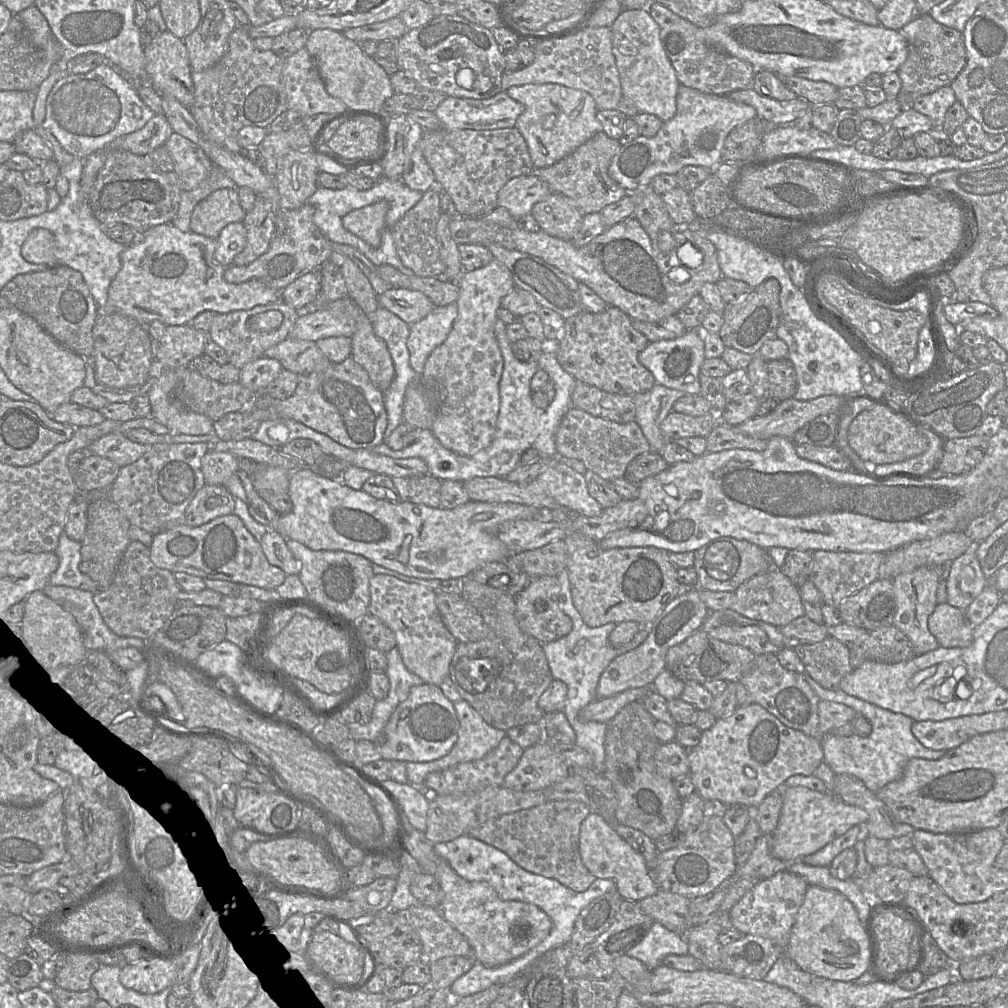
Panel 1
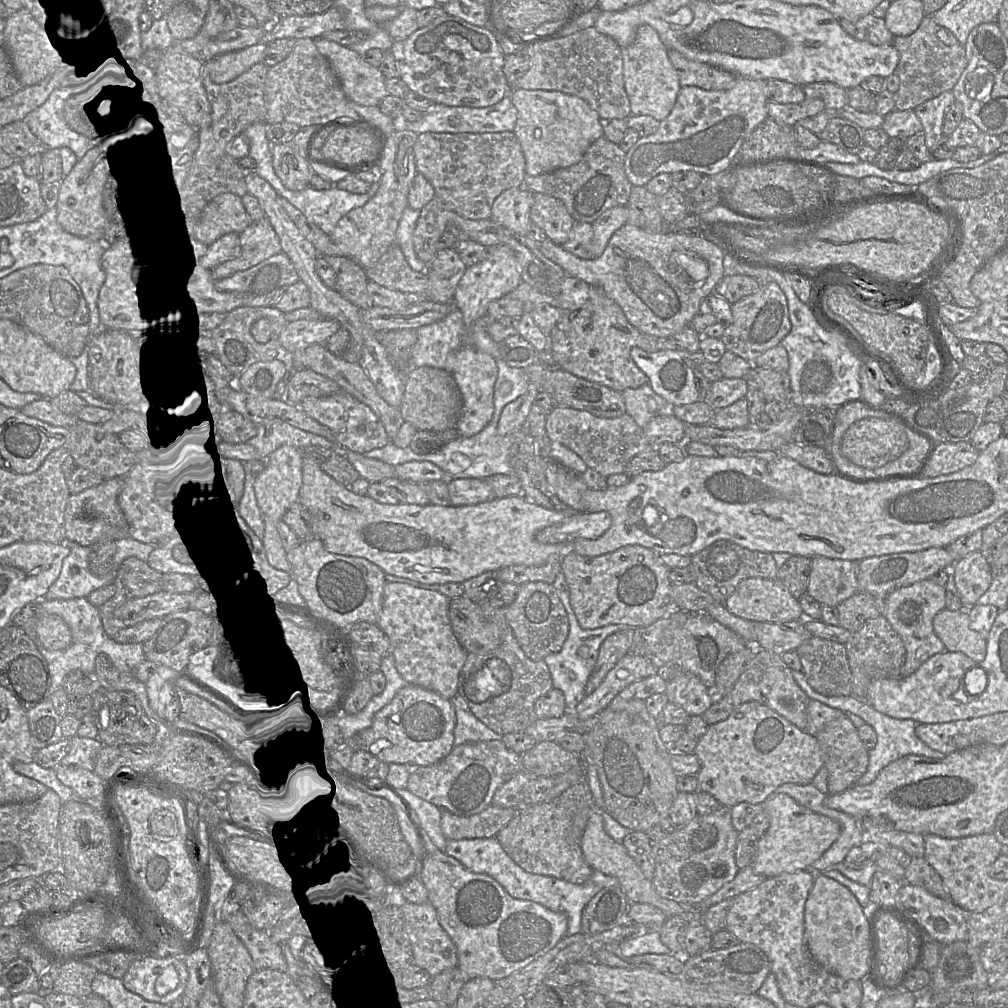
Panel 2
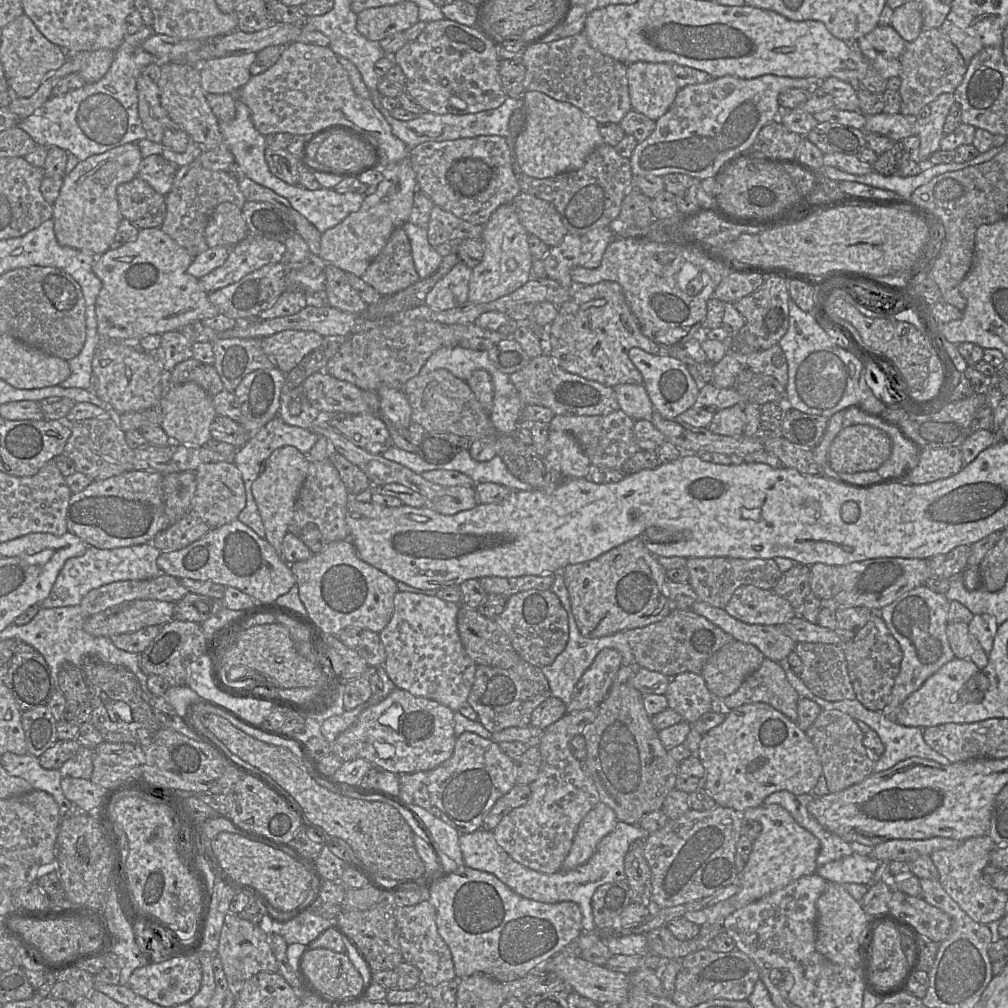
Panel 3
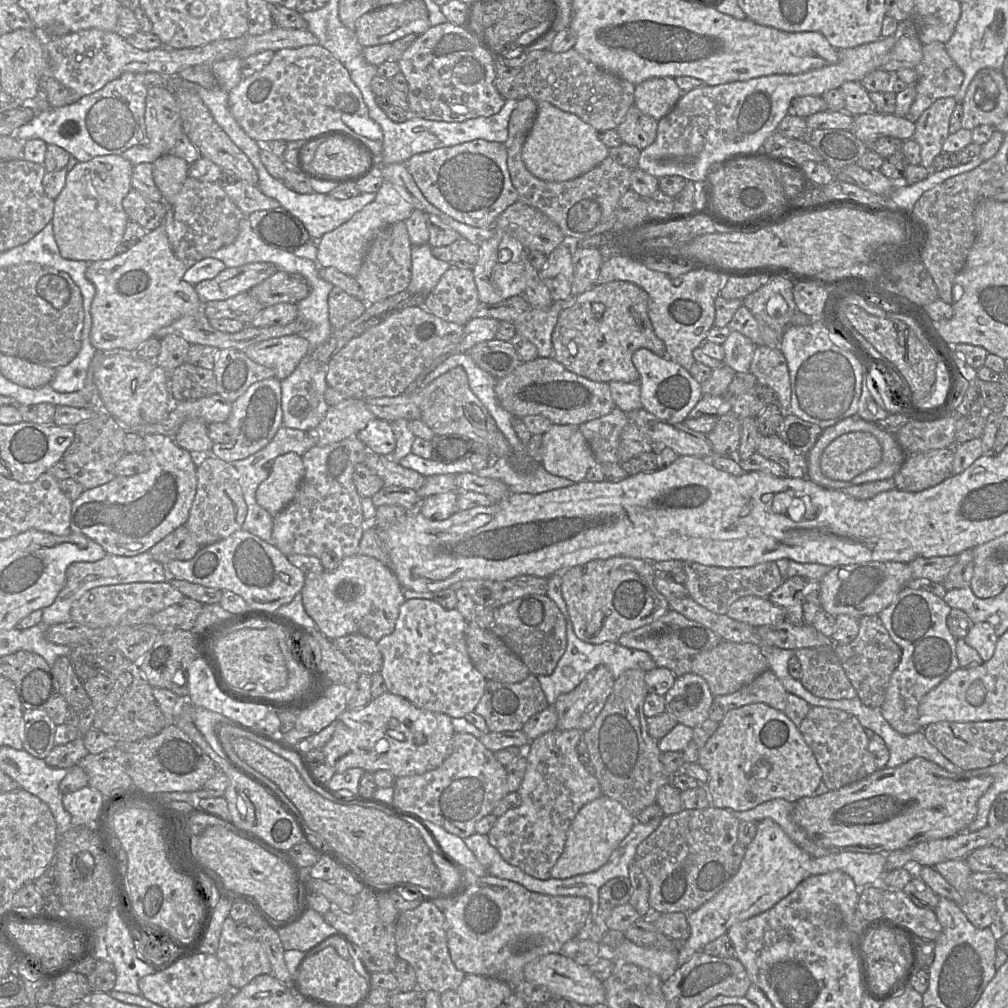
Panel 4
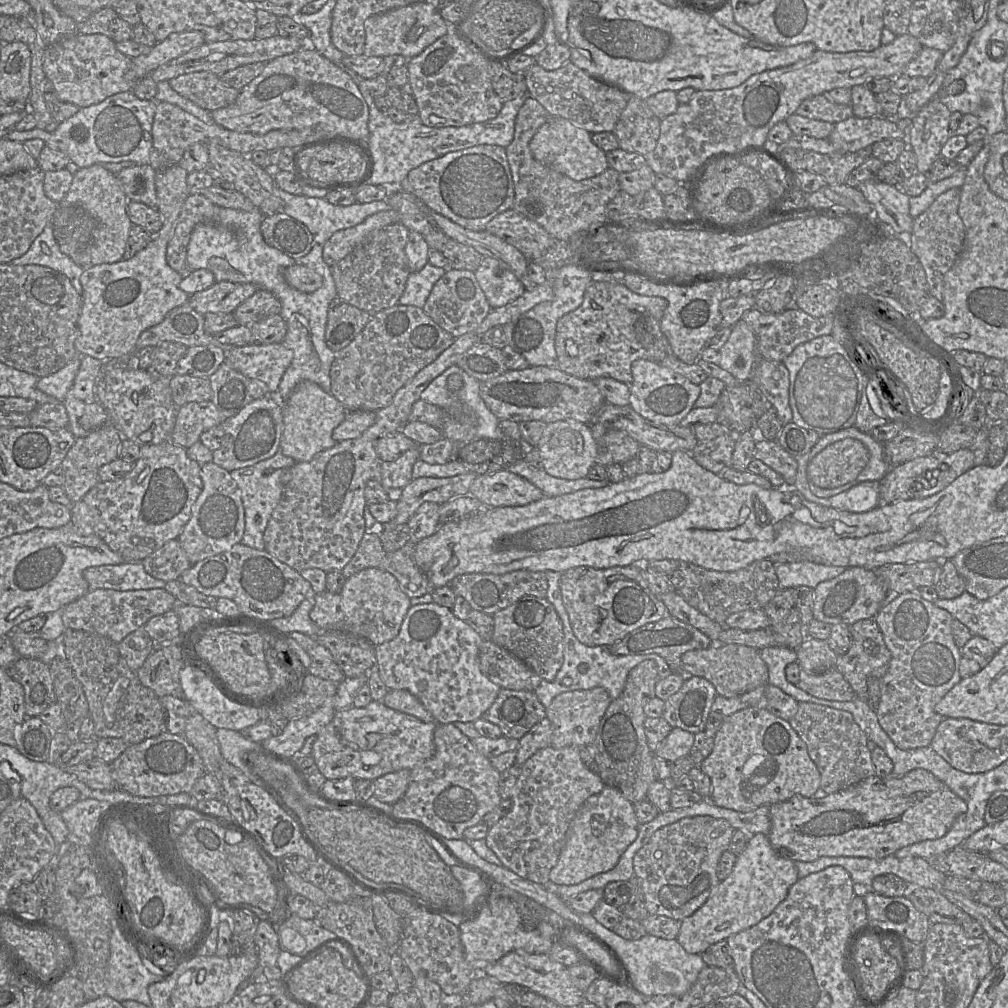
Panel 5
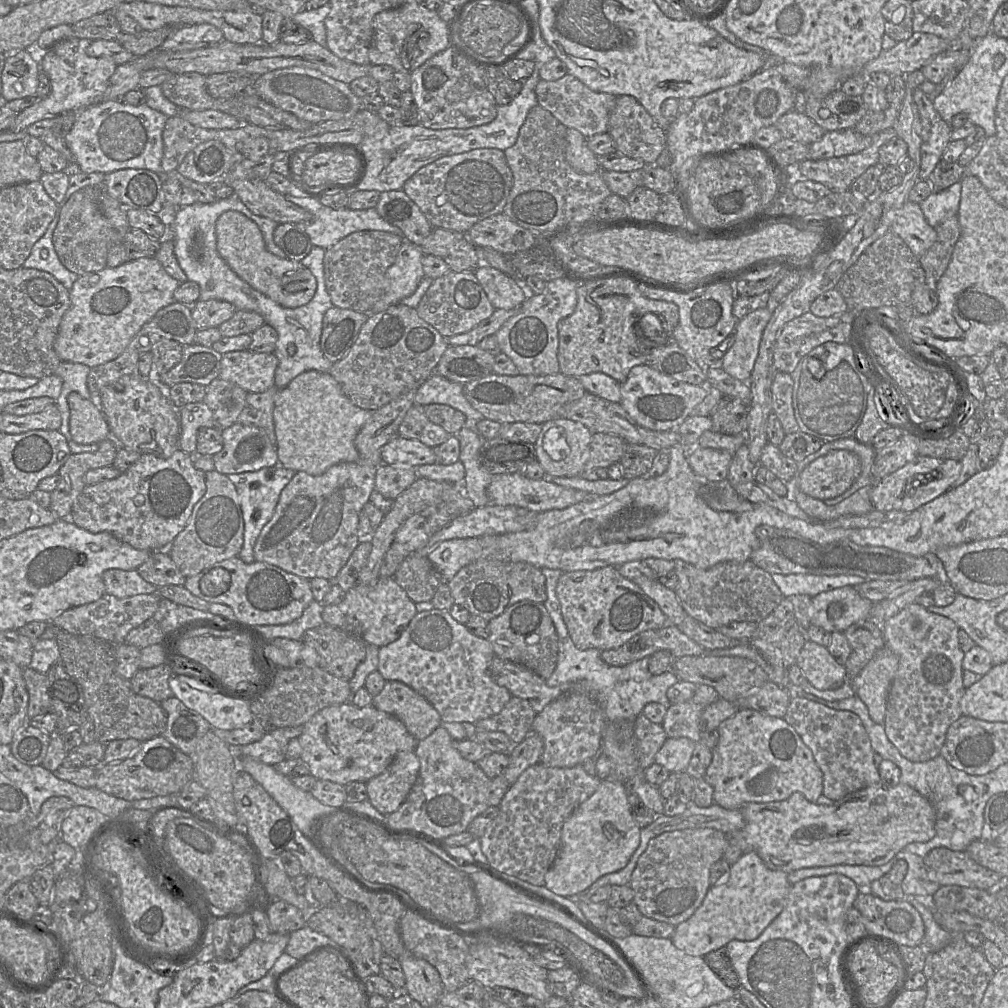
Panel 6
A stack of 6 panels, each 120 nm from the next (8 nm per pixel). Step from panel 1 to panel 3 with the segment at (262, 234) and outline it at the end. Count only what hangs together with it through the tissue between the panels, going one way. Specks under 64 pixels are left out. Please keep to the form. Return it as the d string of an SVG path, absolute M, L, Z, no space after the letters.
M249 233L230 248L222 266L199 279L200 286L210 294L238 282L265 265L281 262L285 251L284 243Z

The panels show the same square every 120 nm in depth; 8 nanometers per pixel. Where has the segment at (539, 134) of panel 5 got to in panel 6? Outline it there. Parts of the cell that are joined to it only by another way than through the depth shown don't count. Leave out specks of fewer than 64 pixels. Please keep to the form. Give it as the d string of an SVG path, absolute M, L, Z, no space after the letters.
M573 128L567 129L565 157L570 166L579 173L592 174L601 170L599 157L588 148L586 137Z

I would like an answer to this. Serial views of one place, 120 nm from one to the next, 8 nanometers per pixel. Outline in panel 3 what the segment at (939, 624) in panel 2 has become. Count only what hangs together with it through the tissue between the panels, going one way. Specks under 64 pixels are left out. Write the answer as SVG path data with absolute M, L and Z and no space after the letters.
M948 622L947 638L956 658L971 660L981 671L987 665L989 656L977 638L969 632L968 626L964 622Z

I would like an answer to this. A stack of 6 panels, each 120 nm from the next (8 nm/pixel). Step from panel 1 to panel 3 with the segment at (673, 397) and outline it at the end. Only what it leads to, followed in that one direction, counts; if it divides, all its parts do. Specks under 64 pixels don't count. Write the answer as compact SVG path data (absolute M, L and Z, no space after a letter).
M620 384L613 387L620 409L636 420L647 419L654 413L653 404L643 384Z

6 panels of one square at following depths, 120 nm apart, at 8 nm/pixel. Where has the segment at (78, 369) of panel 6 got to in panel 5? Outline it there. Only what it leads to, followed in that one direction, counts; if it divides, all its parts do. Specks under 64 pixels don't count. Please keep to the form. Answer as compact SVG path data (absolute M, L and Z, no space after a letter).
M82 355L74 383L68 390L63 405L69 417L68 428L75 438L85 437L90 431L83 429L79 423L86 404L94 404L96 384L102 370L103 362L88 355Z

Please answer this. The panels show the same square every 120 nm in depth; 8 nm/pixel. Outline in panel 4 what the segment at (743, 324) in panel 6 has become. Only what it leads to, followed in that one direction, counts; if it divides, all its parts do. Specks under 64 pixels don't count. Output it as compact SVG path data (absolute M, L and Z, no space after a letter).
M731 331L723 343L725 352L724 364L735 373L748 372L756 345L738 331Z

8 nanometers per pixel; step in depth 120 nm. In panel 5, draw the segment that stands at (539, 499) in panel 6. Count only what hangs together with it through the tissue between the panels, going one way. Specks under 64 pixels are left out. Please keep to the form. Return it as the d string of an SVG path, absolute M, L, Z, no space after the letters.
M502 469L493 473L479 474L470 486L470 493L483 504L483 508L524 506L545 497L543 492L525 478Z

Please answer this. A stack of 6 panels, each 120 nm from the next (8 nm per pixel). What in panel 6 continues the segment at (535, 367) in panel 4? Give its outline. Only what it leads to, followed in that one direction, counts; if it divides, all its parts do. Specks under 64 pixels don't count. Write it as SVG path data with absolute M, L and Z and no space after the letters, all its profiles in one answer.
M491 373L478 380L464 384L464 393L472 407L484 418L511 424L514 422L538 423L558 417L562 406L580 399L586 392L578 377L561 373L552 375L498 375Z

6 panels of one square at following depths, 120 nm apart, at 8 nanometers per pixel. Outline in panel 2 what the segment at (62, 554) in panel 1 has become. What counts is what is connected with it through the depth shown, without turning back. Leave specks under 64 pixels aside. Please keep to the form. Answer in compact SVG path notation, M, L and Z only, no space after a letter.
M71 540L66 543L71 552L63 561L59 577L42 600L88 597L93 591L110 584L108 579L89 570L90 546L82 546Z

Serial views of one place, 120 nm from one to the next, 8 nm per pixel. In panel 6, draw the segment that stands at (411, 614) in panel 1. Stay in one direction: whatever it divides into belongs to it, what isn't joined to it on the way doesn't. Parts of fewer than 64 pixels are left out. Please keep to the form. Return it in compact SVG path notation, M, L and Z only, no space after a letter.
M433 608L417 612L396 641L379 648L378 671L386 681L403 682L426 698L443 722L476 723L498 714L512 697L489 675L489 666L494 657L492 645L487 639L470 633L465 624L457 622L447 610Z

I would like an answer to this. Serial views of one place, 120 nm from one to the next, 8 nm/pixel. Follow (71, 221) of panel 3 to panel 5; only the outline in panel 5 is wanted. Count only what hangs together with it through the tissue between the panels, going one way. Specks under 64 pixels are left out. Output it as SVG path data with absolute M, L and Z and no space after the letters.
M101 164L80 168L74 175L68 192L59 207L78 207L95 221L91 241L91 261L95 265L123 260L132 222L127 214L128 198L116 175Z

